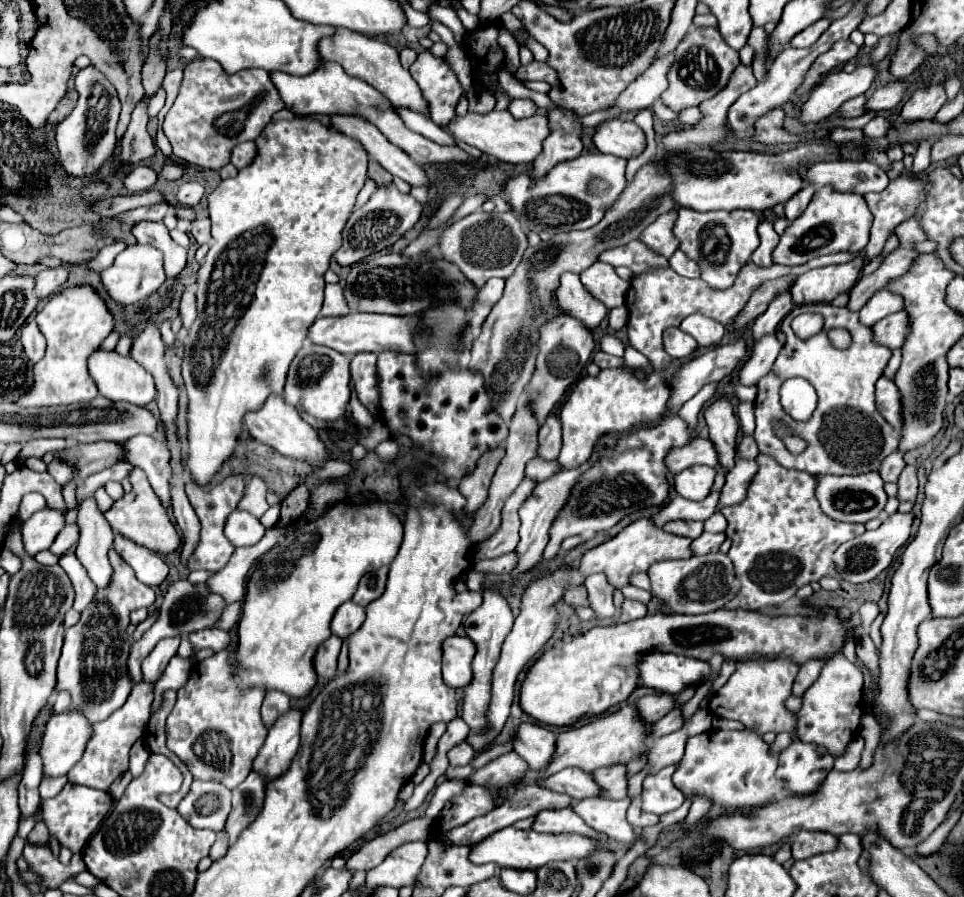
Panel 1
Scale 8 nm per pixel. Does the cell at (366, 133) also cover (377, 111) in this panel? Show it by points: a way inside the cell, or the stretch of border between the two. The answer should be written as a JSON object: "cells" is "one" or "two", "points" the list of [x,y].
{"cells":"two","points":[[331,115],[357,116],[367,120],[370,124],[376,126],[392,144],[395,144],[406,152],[408,156],[411,156],[416,164],[423,166]]}

